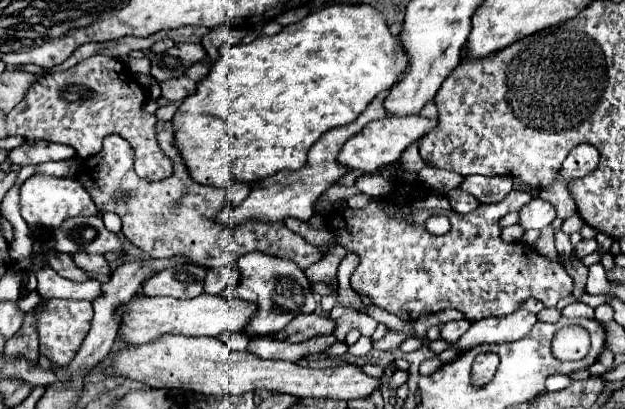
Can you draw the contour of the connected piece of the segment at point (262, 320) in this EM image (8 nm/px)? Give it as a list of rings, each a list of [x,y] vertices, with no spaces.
[[[245,254],[237,260],[241,280],[235,288],[227,288],[221,292],[225,298],[241,298],[241,300],[255,300],[257,314],[253,314],[253,322],[249,322],[243,334],[251,336],[267,336],[273,332],[283,330],[295,316],[311,314],[317,308],[317,300],[311,288],[311,282],[303,274],[303,270],[293,262],[281,262],[279,258],[265,256],[265,254]]]

